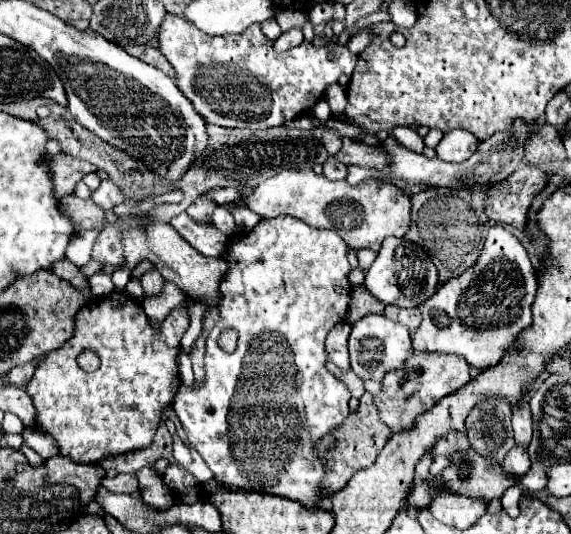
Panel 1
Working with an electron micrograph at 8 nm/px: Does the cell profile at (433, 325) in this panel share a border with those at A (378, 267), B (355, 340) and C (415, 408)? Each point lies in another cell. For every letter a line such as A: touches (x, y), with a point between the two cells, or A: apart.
A: touches (431, 295)
B: touches (411, 343)
C: touches (447, 353)

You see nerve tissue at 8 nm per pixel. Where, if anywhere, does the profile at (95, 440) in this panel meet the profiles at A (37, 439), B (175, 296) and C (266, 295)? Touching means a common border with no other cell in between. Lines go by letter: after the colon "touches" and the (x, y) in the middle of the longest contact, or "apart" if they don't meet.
A: touches (48, 435)
B: touches (163, 321)
C: touches (176, 394)

